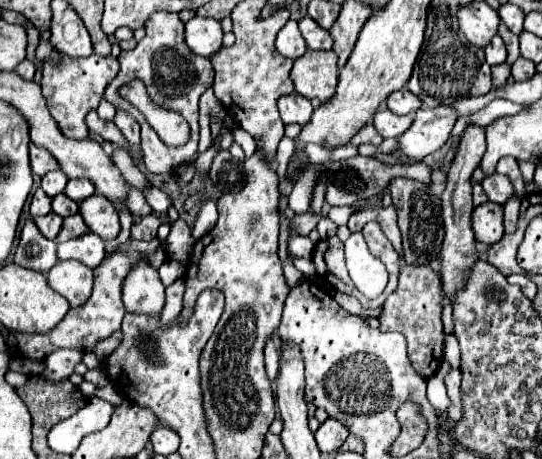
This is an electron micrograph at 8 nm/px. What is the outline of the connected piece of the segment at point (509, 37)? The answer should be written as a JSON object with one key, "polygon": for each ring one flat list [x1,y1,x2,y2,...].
{"polygon":[[501,23,499,25,499,35,501,35,501,39,505,41,505,45,507,45,507,65,513,65,515,63,515,59,519,57,519,37,517,35,513,35,511,31,507,31,507,27]]}

